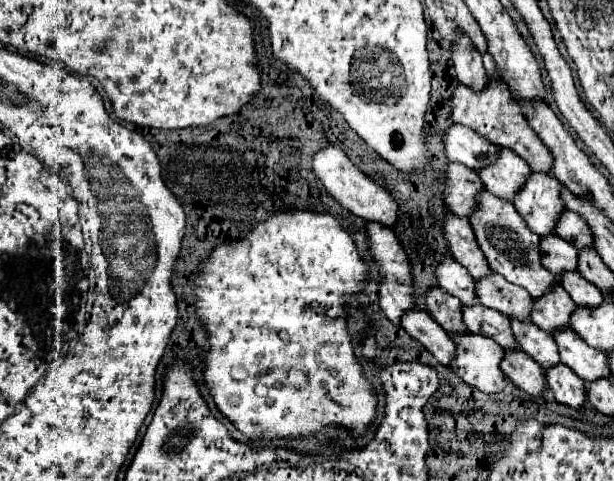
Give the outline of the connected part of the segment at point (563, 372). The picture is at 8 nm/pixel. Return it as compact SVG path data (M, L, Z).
M557 365L547 371L547 385L555 395L557 403L567 405L571 409L581 409L587 403L587 387L583 379L579 379L569 367Z

